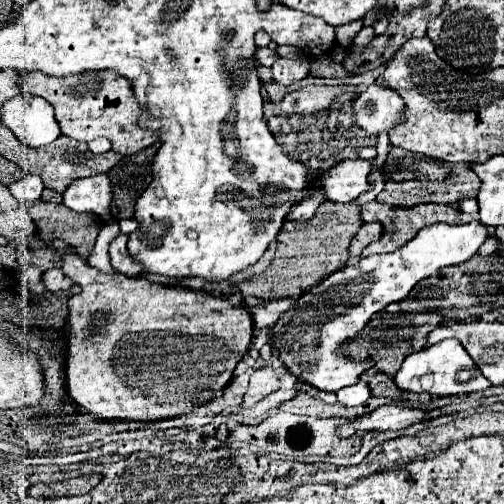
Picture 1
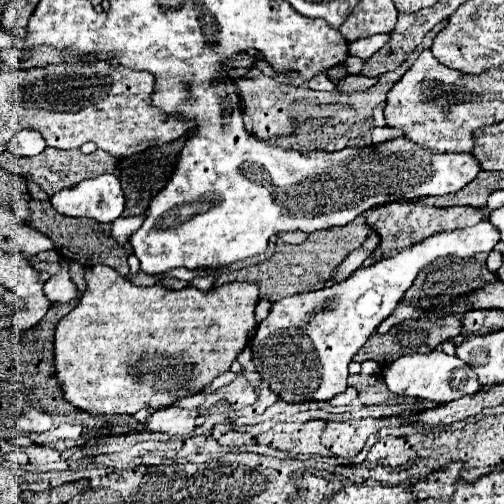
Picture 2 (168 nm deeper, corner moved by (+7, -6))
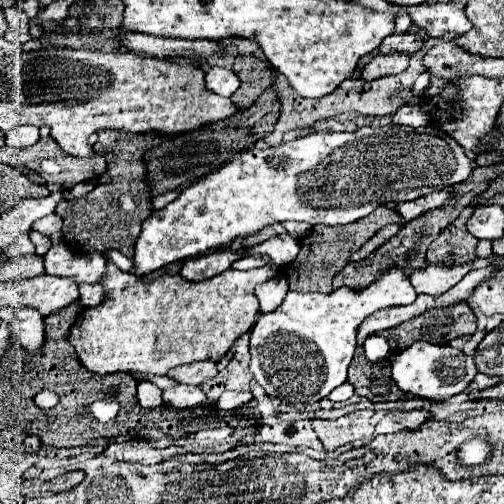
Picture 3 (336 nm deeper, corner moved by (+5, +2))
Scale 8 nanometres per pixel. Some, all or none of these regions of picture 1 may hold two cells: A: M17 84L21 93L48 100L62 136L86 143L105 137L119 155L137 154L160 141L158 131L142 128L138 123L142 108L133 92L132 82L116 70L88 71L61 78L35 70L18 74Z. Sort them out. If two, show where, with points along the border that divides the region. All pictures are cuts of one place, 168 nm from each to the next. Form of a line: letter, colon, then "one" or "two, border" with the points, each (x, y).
A: one

